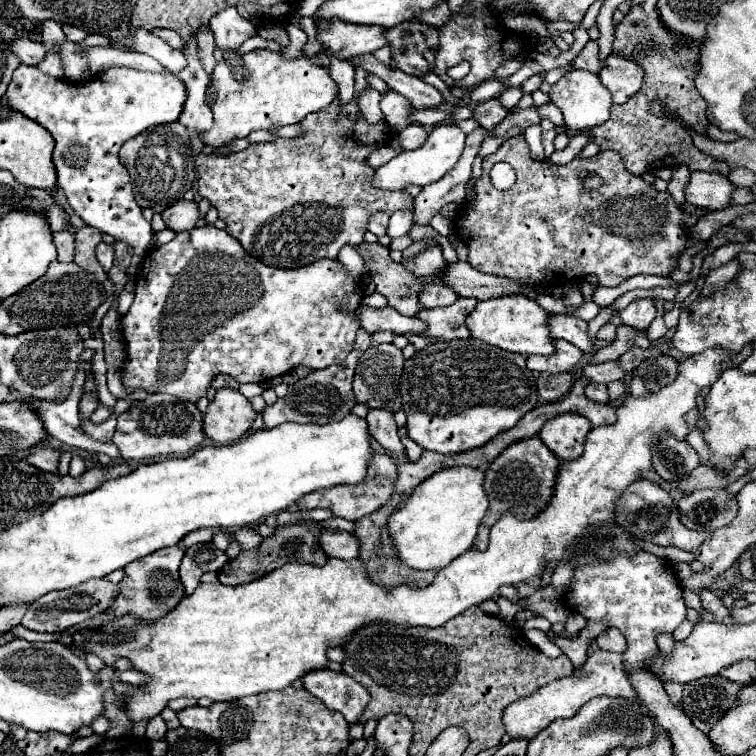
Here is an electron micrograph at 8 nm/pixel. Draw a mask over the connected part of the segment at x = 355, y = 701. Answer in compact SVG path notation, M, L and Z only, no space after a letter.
M316 669L300 681L310 695L318 697L328 709L342 713L348 723L356 723L370 701L368 691L360 683L338 671Z

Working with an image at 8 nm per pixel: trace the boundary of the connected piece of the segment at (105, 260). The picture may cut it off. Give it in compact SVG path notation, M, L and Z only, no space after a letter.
M100 243L100 245L96 247L96 257L98 257L100 265L104 267L104 271L108 273L110 267L112 267L112 259L114 259L114 249L112 249L112 245Z

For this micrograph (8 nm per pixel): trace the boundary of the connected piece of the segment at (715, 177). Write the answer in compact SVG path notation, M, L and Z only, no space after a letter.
M692 171L692 177L684 189L688 203L712 211L728 207L732 191L734 185L724 175L706 173L706 171Z

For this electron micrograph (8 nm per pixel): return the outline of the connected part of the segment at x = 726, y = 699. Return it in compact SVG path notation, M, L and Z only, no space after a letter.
M720 675L686 683L682 695L684 713L700 731L708 734L712 725L724 715L724 711L738 703L736 697L742 687L744 685L732 683Z

